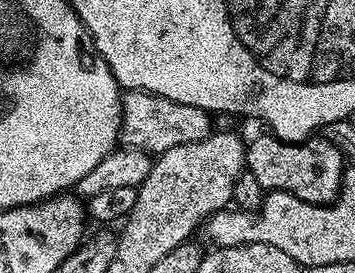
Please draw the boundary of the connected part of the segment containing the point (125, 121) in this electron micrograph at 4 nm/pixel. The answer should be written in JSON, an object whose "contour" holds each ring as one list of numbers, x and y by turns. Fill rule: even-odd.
{"contour":[[125,91,120,105,120,139,119,143,126,148,136,148,140,152,159,154,174,148,207,138,214,131,213,117,198,106,190,106,186,102,174,102,170,98,162,98,153,92]]}

